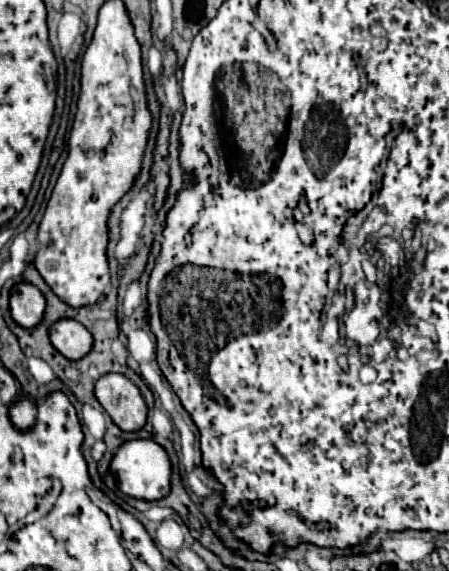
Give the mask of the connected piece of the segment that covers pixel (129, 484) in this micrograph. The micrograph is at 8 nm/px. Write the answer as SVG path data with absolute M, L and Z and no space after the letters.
M129 440L121 444L113 456L111 472L117 476L119 488L141 500L161 500L171 492L171 460L163 446L153 440Z

